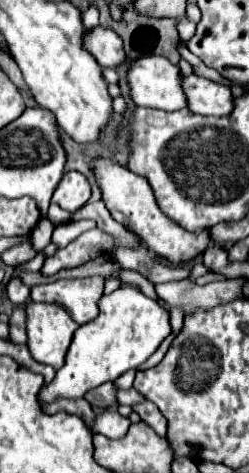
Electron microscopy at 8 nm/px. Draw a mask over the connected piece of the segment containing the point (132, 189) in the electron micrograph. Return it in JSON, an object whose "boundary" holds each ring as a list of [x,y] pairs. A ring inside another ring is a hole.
{"boundary":[[[105,157],[95,159],[91,163],[91,171],[97,179],[99,189],[101,189],[103,203],[107,205],[109,213],[117,219],[117,223],[123,223],[125,229],[137,233],[149,249],[153,249],[157,255],[165,257],[169,263],[177,265],[177,263],[183,263],[183,261],[191,261],[193,257],[203,253],[209,245],[213,245],[207,231],[189,233],[189,231],[181,229],[177,223],[169,221],[169,217],[165,217],[161,213],[161,209],[159,209],[159,205],[153,197],[153,189],[145,181],[145,177],[135,175],[127,167],[119,165],[115,159],[105,159]]]}

